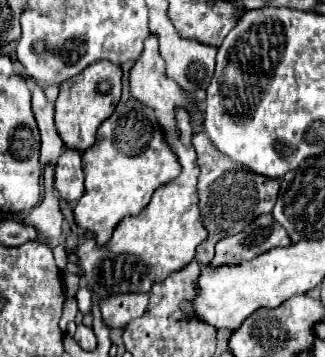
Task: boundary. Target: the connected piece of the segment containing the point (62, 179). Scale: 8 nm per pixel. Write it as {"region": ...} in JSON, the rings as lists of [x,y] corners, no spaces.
{"region":[[[64,149],[58,157],[54,187],[64,201],[78,201],[84,193],[84,173],[82,173],[82,155],[76,149]]]}

